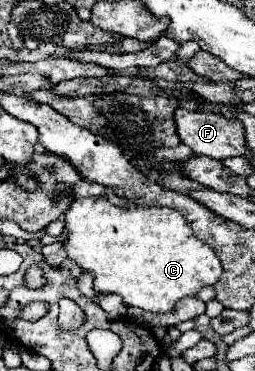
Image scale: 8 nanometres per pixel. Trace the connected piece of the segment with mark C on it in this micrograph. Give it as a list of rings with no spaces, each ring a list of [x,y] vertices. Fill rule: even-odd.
[[[77,199],[65,211],[65,229],[61,233],[63,247],[83,271],[93,275],[93,289],[103,295],[119,295],[125,305],[139,307],[151,313],[169,313],[177,301],[195,295],[201,287],[213,285],[221,271],[221,261],[215,251],[199,241],[179,211],[167,207],[117,207],[107,199]]]

